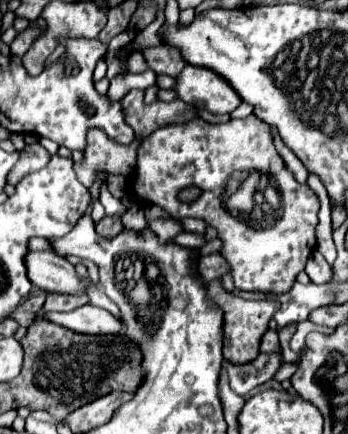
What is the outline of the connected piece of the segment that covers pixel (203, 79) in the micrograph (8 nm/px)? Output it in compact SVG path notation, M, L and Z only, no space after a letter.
M187 65L177 77L175 91L177 97L185 103L195 105L197 109L207 109L211 113L231 113L243 103L229 81L207 67Z

